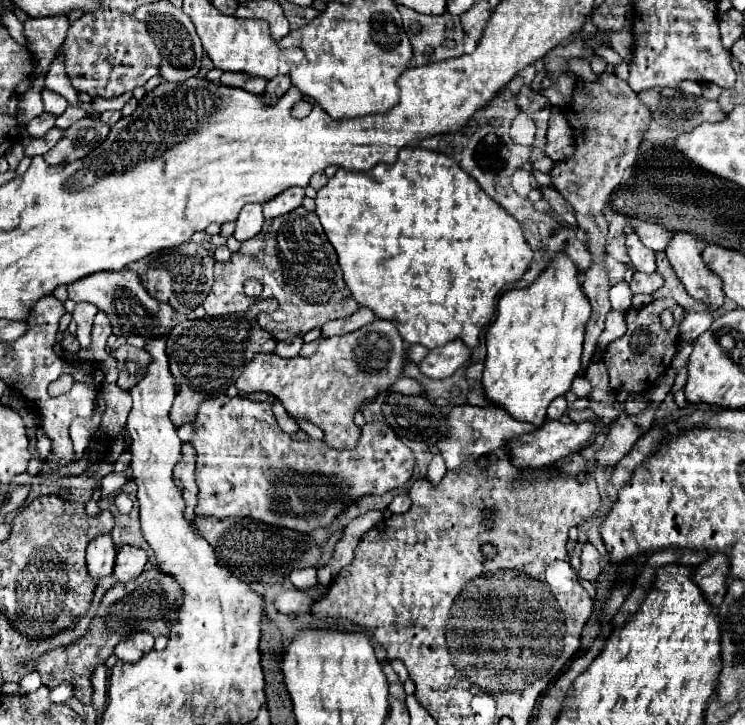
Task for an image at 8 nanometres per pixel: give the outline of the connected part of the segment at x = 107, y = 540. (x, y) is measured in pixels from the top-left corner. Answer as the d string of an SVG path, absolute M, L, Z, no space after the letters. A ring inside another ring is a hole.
M109 533L97 535L87 547L87 569L93 579L105 579L113 573L117 549Z

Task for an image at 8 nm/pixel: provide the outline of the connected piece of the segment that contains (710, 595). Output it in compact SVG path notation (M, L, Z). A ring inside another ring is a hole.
M713 553L707 561L695 567L693 581L702 590L705 599L714 607L723 603L729 579L729 557Z

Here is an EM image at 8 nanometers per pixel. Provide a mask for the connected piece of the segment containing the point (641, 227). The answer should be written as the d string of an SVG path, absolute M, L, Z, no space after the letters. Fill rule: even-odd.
M631 219L631 227L639 235L639 239L643 241L643 245L649 247L649 249L653 249L653 251L657 251L657 253L665 251L667 245L669 245L669 241L673 239L673 233L667 231L667 229L663 229L657 223L649 223L649 221L645 223L641 219Z

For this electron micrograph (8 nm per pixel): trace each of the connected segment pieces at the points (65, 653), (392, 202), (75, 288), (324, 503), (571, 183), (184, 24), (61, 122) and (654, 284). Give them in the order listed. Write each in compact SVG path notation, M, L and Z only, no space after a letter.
M149 569L143 571L141 577L129 581L129 583L115 583L103 597L99 605L97 617L91 621L87 637L83 637L79 643L73 647L59 647L45 657L39 659L37 671L41 675L41 683L49 689L61 685L63 681L73 683L75 695L81 695L81 701L87 705L91 703L91 693L93 689L89 687L89 677L93 669L99 663L105 663L107 657L113 653L117 641L121 637L135 633L137 629L145 629L153 633L155 637L159 635L169 635L169 625L171 619L175 617L175 609L181 605L181 589L177 589L177 583L173 577L161 573L159 569Z
M403 147L399 151L395 163L391 163L391 165L379 163L373 169L361 171L361 173L347 173L345 169L337 169L337 173L329 179L329 183L323 189L317 191L315 213L319 215L321 225L325 229L325 235L339 255L343 279L345 279L351 295L359 301L359 305L373 309L373 313L379 319L387 319L387 321L395 323L403 341L419 343L427 349L433 349L437 345L445 345L445 343L455 341L455 339L461 339L467 347L477 347L479 345L479 333L493 319L497 295L501 293L501 289L505 285L519 281L533 261L533 251L531 251L529 243L525 241L525 237L521 233L521 225L517 225L517 221L513 217L509 217L509 213L505 213L501 209L501 205L497 205L493 199L489 199L489 195L477 185L477 181L473 181L473 177L469 177L463 169L459 169L459 165L451 157L447 157L443 153L427 151L427 149L407 149L407 147Z
M121 269L121 273L93 273L93 277L85 277L85 281L75 281L67 289L69 289L69 299L73 299L75 303L87 301L93 303L97 309L105 311L109 315L113 333L117 337L139 335L149 341L155 337L167 337L175 327L173 323L175 309L171 305L165 305L149 297L145 293L145 287L141 287L141 281L137 281L137 277L129 273L129 269Z
M227 397L209 399L201 405L195 419L195 433L191 441L199 441L199 507L197 515L223 517L253 517L259 521L269 521L269 525L281 525L307 533L311 529L329 527L331 521L349 507L349 499L363 495L383 495L395 487L405 485L413 475L413 451L403 445L393 429L383 422L370 422L362 427L359 445L353 451L331 449L325 441L309 439L293 441L285 435L273 415L271 403L257 403L247 397Z
M601 73L595 81L583 81L581 77L577 77L573 97L563 109L563 115L573 129L575 153L563 161L557 161L549 171L549 177L553 187L573 205L577 225L589 235L587 247L593 253L593 265L583 275L583 291L591 303L591 317L585 325L581 357L581 375L585 375L595 353L597 337L605 327L605 315L611 309L609 275L605 273L605 265L601 265L601 257L605 257L607 239L607 221L603 217L603 209L607 207L613 189L621 185L627 169L631 169L637 163L639 145L651 123L651 111L637 99L637 93L633 93L633 89L629 89L629 85L621 81L615 73Z
M157 1L157 3L141 5L133 15L147 25L149 33L153 33L153 39L157 41L157 47L161 53L161 77L165 81L183 83L185 79L195 77L199 73L201 57L203 57L201 41L195 33L191 19L181 9L173 7L169 1Z
M67 107L67 111L55 119L55 127L61 129L61 131L65 131L65 129L69 129L77 119L79 119L79 117L77 117L77 107Z
M633 273L633 281L629 283L633 293L655 293L659 287L663 287L663 277L659 273Z

